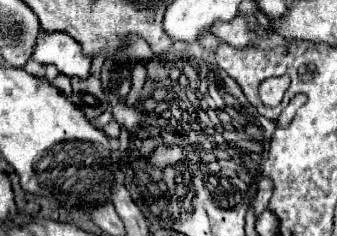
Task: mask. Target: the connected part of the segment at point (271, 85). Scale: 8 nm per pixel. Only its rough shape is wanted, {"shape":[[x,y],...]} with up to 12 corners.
{"shape":[[286,75],[264,80],[259,95],[264,105],[276,107],[290,82]]}

